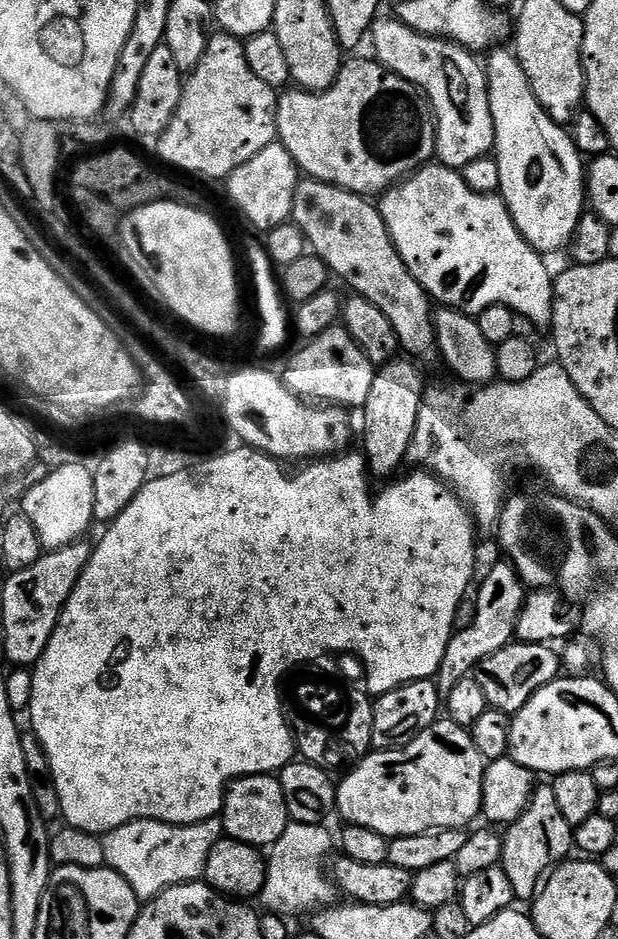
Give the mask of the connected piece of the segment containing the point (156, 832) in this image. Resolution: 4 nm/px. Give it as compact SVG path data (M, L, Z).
M220 818L204 820L201 824L163 824L161 820L131 820L112 832L103 833L104 863L113 868L134 890L142 902L152 900L158 893L175 884L199 881L204 874L208 855L225 835Z

